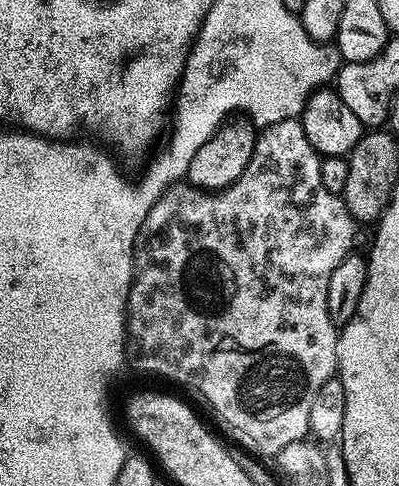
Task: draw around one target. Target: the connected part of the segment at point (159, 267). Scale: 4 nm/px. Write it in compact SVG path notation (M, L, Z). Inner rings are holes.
M300 119L279 121L263 126L256 138L250 163L242 175L230 187L219 191L196 189L187 183L177 183L156 200L150 207L150 215L140 224L136 236L134 254L134 272L132 286L128 296L128 340L126 342L130 361L144 373L157 373L168 381L177 381L180 385L193 385L208 400L208 405L229 425L237 429L257 454L275 455L295 441L303 441L309 436L310 406L318 387L326 383L337 372L336 339L338 327L326 311L326 291L330 288L330 275L338 268L338 263L357 248L356 229L358 223L350 215L343 196L326 191L322 184L320 162L322 158L316 148L306 139L304 122Z

